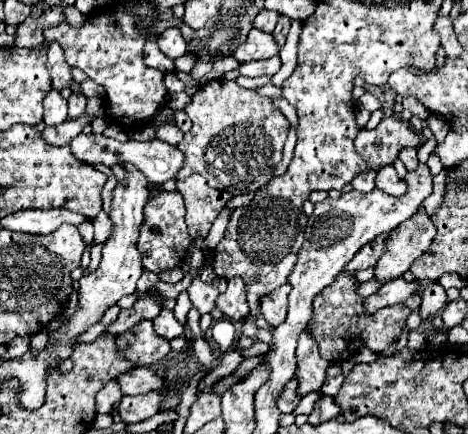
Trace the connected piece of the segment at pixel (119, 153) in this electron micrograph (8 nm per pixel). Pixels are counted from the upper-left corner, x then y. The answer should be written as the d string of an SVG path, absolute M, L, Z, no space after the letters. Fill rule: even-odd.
M80 133L80 135L76 135L76 139L72 139L70 149L72 149L72 155L76 155L76 159L80 159L84 163L90 163L90 165L102 163L102 165L112 167L112 165L130 163L140 173L144 173L144 177L148 177L150 183L164 183L168 179L174 179L178 169L184 163L184 155L176 147L172 147L172 145L160 141L160 139L152 139L152 141L146 141L146 143L140 143L140 141L118 143L118 141L114 141L110 137L104 137L104 135Z

